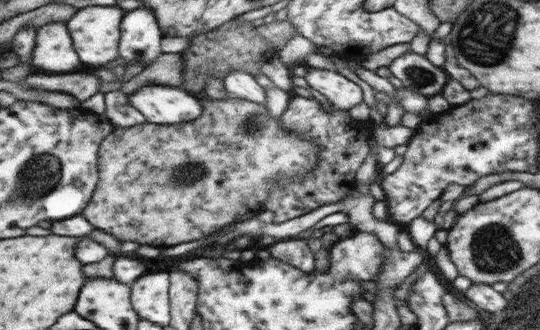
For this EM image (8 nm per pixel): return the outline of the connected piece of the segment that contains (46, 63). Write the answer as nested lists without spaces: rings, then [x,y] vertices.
[[[50,23],[37,29],[37,46],[30,64],[44,74],[74,73],[82,65],[64,23]]]

